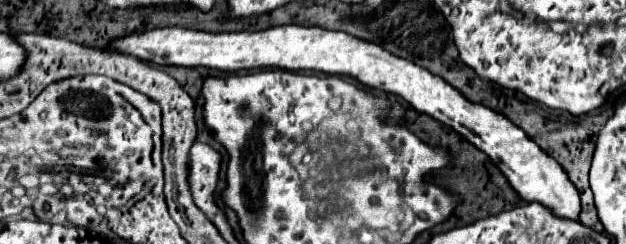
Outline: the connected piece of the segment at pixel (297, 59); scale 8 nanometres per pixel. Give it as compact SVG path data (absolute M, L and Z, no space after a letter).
M274 26L262 32L200 32L190 28L156 28L142 34L130 34L110 44L112 52L130 54L134 58L168 64L168 66L206 66L222 72L240 72L254 68L284 68L284 70L320 70L326 74L352 76L364 86L384 90L402 96L418 112L424 112L438 122L456 130L462 138L474 144L478 150L490 156L490 160L502 170L510 186L526 200L540 202L556 216L578 220L580 196L568 180L562 166L548 156L540 146L526 136L524 130L514 126L504 114L498 114L480 104L468 102L456 88L444 82L440 76L408 62L400 56L382 50L380 46L348 36L344 32L332 32L318 26Z

